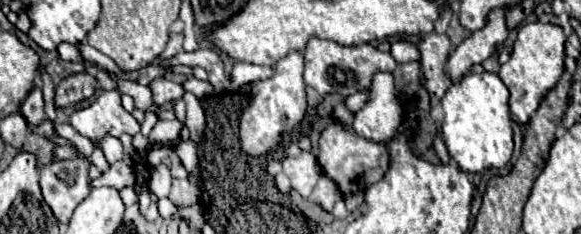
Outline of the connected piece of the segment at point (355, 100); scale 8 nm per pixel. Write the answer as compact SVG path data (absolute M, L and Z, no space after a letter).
M363 93L363 95L351 95L351 97L345 99L345 107L349 109L349 113L355 115L363 107L365 101L367 101L367 93Z

